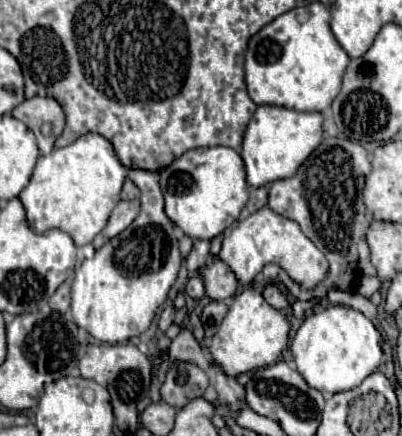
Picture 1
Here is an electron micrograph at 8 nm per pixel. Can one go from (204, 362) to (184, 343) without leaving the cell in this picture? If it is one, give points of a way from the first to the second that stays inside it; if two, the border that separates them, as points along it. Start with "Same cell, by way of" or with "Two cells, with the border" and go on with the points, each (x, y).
Same cell, by way of (195, 349)

